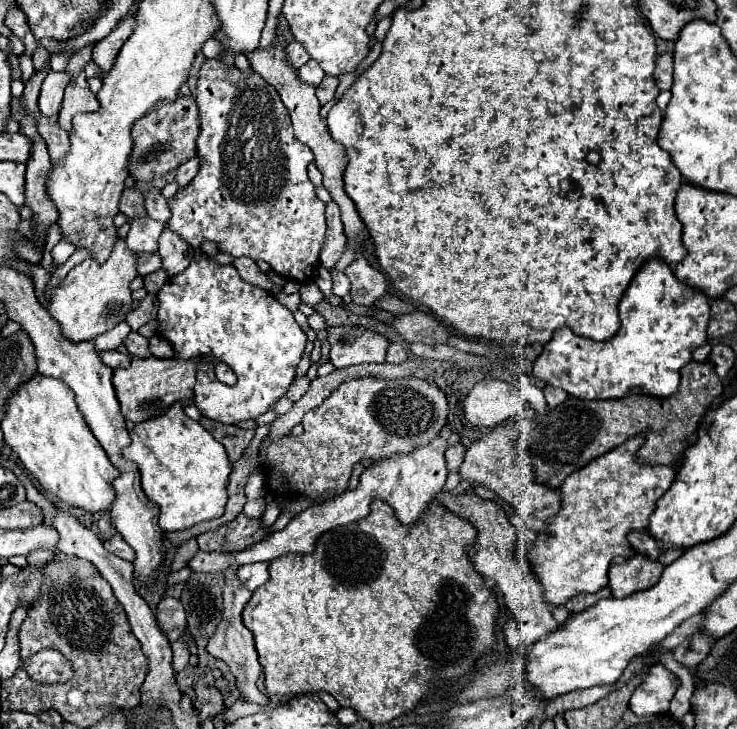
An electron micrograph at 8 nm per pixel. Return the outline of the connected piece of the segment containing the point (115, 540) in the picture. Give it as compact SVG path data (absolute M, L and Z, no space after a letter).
M114 534L110 540L104 540L104 548L122 560L134 562L134 550L124 542L124 538L120 534Z

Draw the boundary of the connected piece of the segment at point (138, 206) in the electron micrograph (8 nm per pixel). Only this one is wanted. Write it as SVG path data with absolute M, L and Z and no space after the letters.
M126 188L126 190L122 192L122 198L120 198L120 212L126 214L128 220L144 218L144 216L146 216L146 210L144 210L144 196L142 196L138 190Z

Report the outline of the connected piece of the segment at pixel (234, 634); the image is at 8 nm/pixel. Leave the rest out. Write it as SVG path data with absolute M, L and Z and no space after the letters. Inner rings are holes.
M228 568L228 572L224 572L226 574L226 586L224 586L224 618L222 618L222 622L220 622L220 626L218 626L218 630L216 630L216 634L210 638L210 642L208 642L208 652L212 654L212 656L216 656L216 658L220 658L220 660L224 660L228 666L230 666L230 670L232 670L232 674L236 676L236 686L240 688L240 692L244 694L244 700L246 702L250 702L250 704L268 704L270 700L268 700L268 696L264 696L260 690L258 690L258 686L256 686L256 680L258 680L258 676L260 676L260 672L262 672L262 666L260 666L260 662L258 662L258 652L256 652L256 648L254 648L254 636L252 636L252 632L242 624L242 610L244 610L244 606L246 606L246 602L250 600L250 596L252 596L252 592L250 590L246 590L240 582L238 582L238 578L236 578L236 568Z

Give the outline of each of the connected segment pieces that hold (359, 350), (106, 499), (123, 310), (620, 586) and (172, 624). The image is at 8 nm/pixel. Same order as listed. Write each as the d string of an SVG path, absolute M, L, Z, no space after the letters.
M342 326L328 328L328 342L330 342L330 362L336 368L348 368L354 364L376 362L382 364L386 358L388 340L382 334L372 330L362 332L360 328L348 330Z
M42 374L24 382L6 402L2 432L6 444L48 494L88 512L108 510L114 502L110 482L118 470L110 464L104 448L94 438L74 402L74 394L64 382Z
M118 240L112 248L110 258L104 264L98 264L94 258L88 258L68 272L68 276L56 288L50 300L50 314L60 322L62 334L68 340L92 340L126 318L132 308L130 282L138 276L136 258L136 252L128 250L124 240Z
M642 554L632 558L614 558L608 570L608 588L612 590L612 598L626 598L634 592L652 588L660 580L662 570L662 564L648 560Z
M164 596L156 608L156 620L164 632L170 632L172 628L182 628L186 626L184 606L176 598Z

